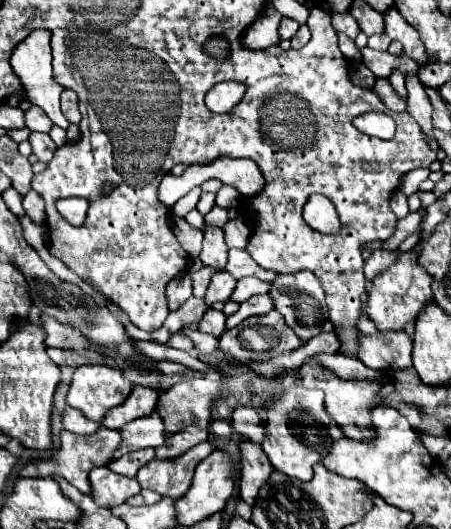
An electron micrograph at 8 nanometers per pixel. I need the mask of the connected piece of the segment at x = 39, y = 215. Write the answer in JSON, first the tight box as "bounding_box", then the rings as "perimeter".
{"bounding_box":[23,190,45,224],"perimeter":[[[31,190],[27,196],[23,196],[23,208],[25,208],[27,216],[31,220],[35,220],[37,224],[45,222],[45,204],[43,204],[43,198],[35,190]]]}

